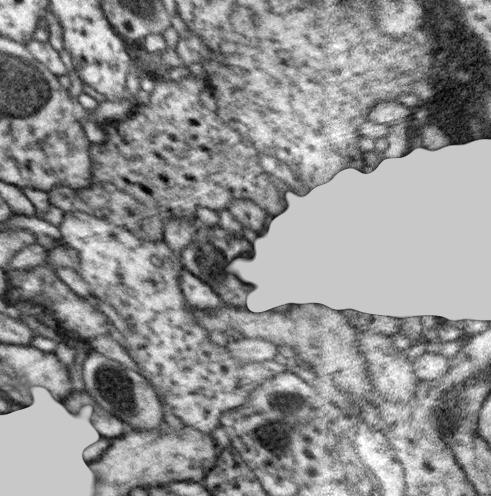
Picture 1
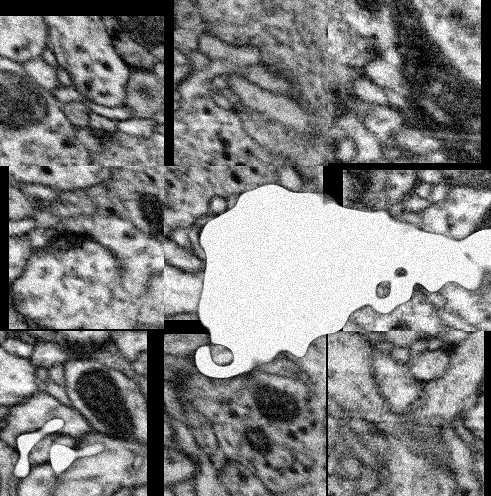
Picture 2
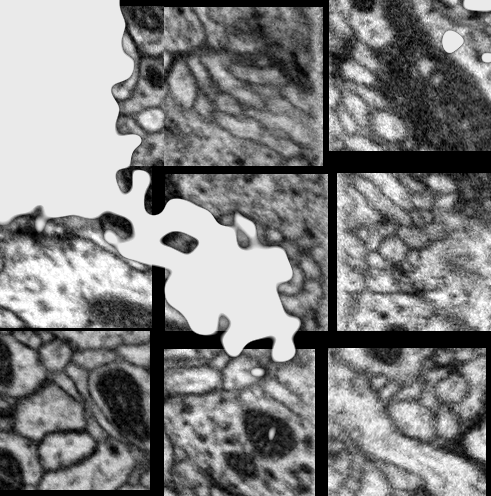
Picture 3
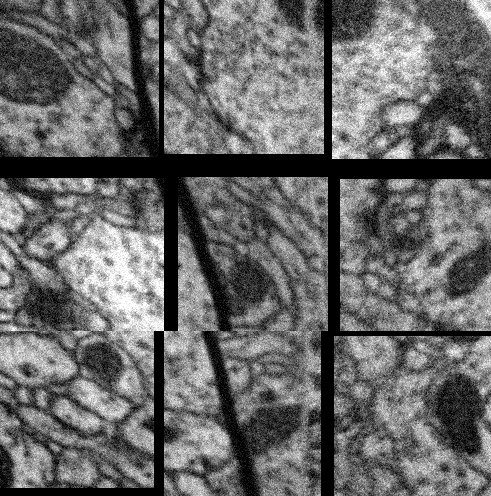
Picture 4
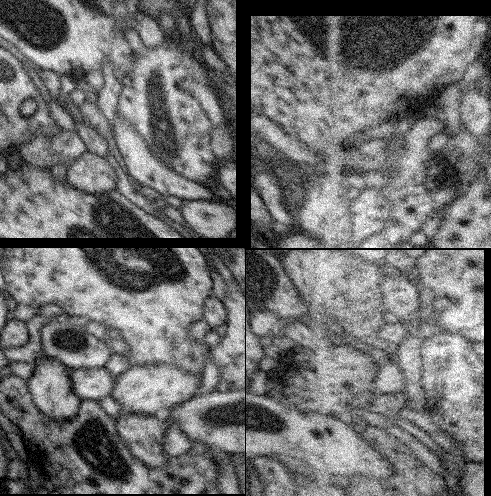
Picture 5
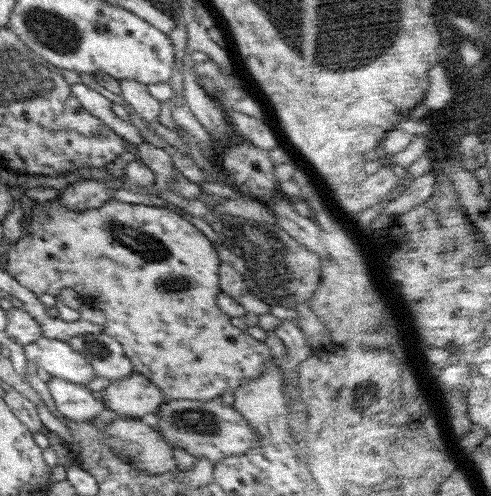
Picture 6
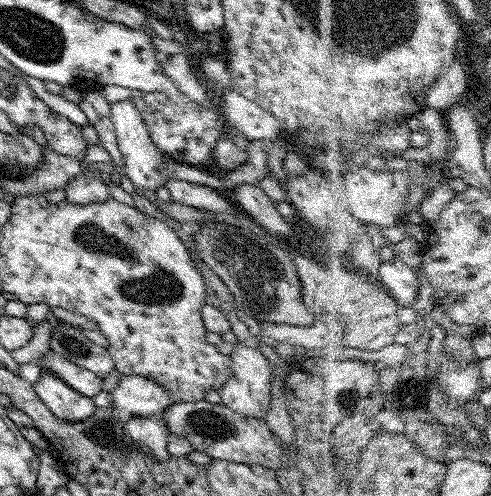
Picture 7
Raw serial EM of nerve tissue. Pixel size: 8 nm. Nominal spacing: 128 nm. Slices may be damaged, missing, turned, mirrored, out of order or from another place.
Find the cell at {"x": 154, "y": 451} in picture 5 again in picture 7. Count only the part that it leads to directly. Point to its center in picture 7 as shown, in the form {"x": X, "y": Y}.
{"x": 151, "y": 435}

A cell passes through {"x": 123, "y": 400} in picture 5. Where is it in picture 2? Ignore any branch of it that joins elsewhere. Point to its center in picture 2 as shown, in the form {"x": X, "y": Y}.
{"x": 39, "y": 413}

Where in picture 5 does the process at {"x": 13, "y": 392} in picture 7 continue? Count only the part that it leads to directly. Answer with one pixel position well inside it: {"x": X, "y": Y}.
{"x": 92, "y": 471}

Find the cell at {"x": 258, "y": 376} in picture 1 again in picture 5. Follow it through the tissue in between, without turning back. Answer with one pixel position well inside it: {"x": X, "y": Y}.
{"x": 110, "y": 257}

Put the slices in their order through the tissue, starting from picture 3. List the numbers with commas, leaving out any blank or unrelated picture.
3, 2, 1, 4, 6, 7, 5

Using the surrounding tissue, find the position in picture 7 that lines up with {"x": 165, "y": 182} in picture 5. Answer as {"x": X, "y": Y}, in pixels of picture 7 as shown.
{"x": 164, "y": 179}

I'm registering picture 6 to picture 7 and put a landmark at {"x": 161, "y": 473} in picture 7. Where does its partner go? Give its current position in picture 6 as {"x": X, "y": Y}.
{"x": 169, "y": 467}

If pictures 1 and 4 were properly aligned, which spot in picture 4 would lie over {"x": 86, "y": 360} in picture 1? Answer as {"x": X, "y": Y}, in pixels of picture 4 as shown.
{"x": 83, "y": 346}

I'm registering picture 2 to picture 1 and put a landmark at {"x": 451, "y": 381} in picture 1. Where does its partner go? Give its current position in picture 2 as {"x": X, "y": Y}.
{"x": 445, "y": 372}

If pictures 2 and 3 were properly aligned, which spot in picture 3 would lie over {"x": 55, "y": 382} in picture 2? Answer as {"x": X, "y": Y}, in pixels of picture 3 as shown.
{"x": 73, "y": 373}

